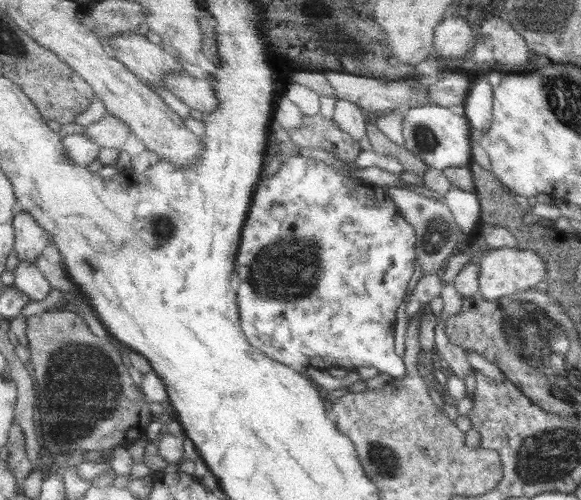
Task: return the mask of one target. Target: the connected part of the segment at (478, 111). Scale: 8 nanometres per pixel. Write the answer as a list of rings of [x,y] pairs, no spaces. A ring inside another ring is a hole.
[[[480,75],[470,89],[465,105],[465,116],[472,130],[489,130],[493,118],[493,99],[493,87],[484,75]]]

